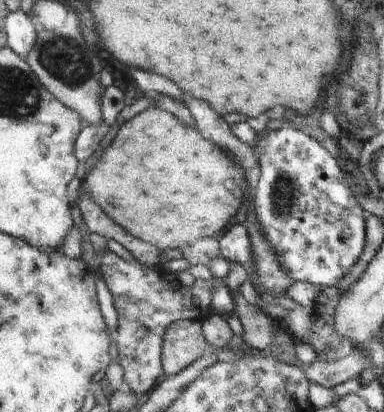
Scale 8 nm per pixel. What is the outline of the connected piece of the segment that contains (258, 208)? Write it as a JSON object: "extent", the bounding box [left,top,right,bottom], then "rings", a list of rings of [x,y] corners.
{"extent":[254,125,367,289],"rings":[[[286,125],[277,130],[264,130],[262,133],[258,134],[255,147],[259,147],[259,167],[262,172],[262,177],[259,179],[259,186],[257,186],[256,191],[254,191],[254,215],[257,216],[259,227],[263,231],[263,235],[267,237],[268,243],[272,245],[272,251],[276,251],[276,256],[279,257],[280,263],[284,265],[284,271],[288,271],[288,275],[292,275],[292,279],[312,283],[312,285],[317,286],[319,289],[338,287],[338,283],[342,283],[344,279],[351,274],[351,271],[356,263],[359,262],[363,251],[367,247],[367,221],[364,221],[364,211],[362,211],[362,207],[358,205],[354,193],[350,191],[342,167],[338,167],[338,161],[336,161],[318,141],[314,141],[311,135]]]}

